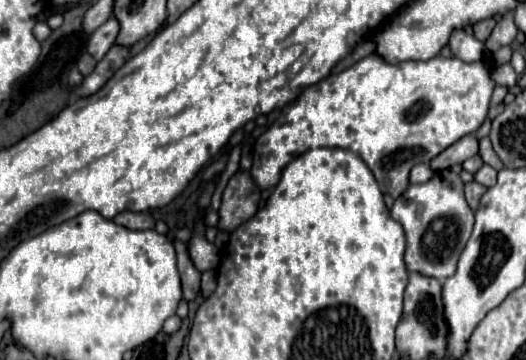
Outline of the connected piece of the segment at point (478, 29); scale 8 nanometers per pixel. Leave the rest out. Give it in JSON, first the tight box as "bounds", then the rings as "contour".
{"bounds":[473,19,495,41],"contour":[[[483,19],[481,23],[475,23],[473,25],[473,35],[479,39],[479,41],[487,41],[489,33],[493,31],[495,27],[495,19]]]}

